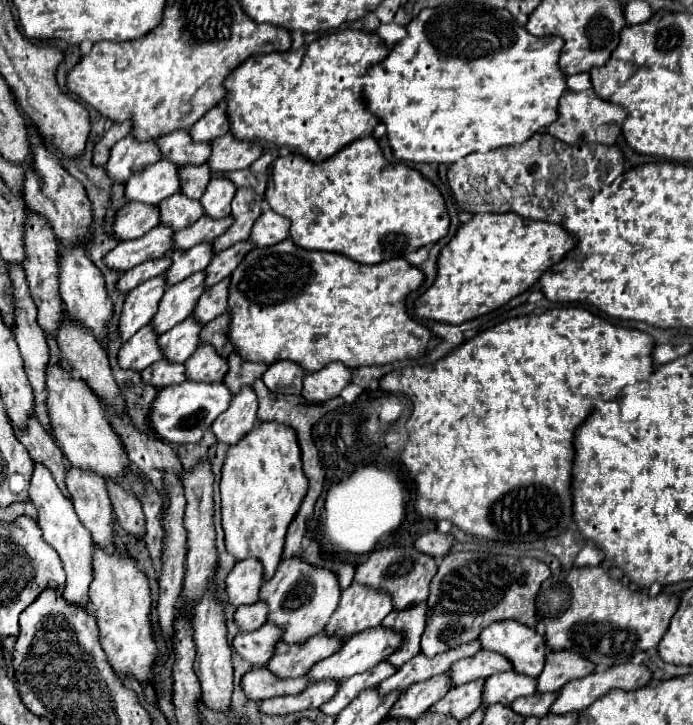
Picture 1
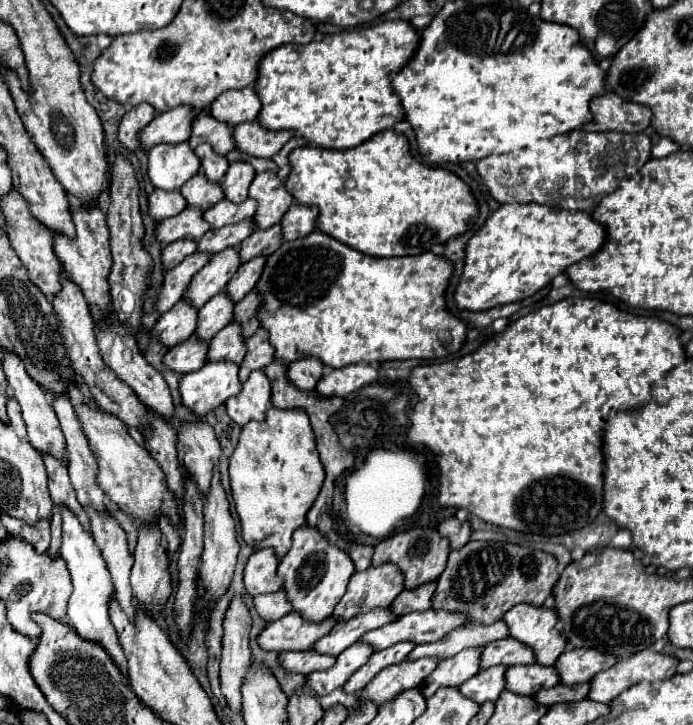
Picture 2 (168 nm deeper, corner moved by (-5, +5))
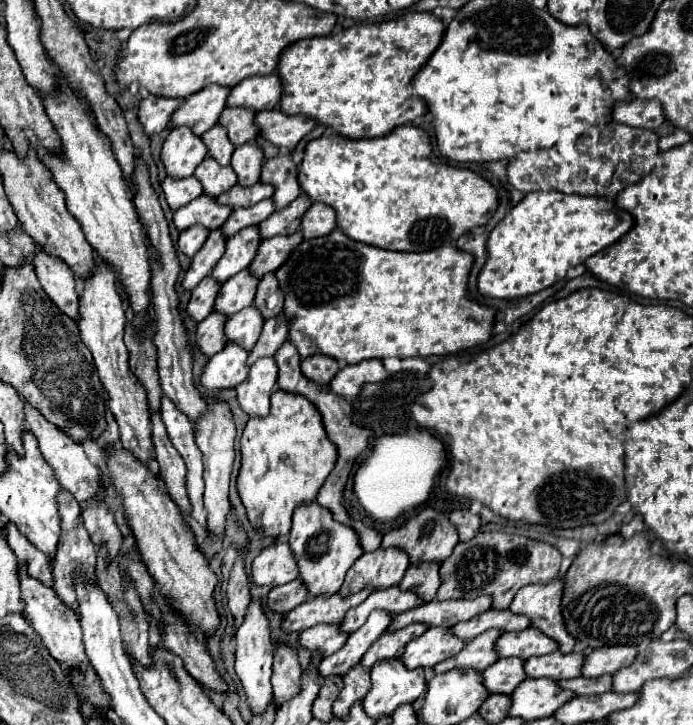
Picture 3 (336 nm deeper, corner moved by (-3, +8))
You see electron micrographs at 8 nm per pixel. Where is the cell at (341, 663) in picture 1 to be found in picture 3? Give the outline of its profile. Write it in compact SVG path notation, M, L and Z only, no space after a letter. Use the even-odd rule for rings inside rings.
M481 595L477 599L459 599L459 601L429 601L421 607L399 613L389 629L391 631L401 629L411 623L427 623L427 625L433 623L429 627L453 627L455 623L469 621L487 609L491 609L489 595Z

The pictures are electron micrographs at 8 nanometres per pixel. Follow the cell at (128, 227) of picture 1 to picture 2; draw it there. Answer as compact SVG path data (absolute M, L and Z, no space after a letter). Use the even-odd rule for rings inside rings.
M155 190L151 196L149 196L149 216L155 220L155 222L161 222L169 216L175 216L179 214L181 210L185 210L185 198L181 198L179 190L175 192L163 192L163 190Z

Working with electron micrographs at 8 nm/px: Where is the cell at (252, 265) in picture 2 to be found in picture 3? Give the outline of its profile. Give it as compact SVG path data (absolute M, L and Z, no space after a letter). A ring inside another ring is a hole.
M301 231L295 235L275 235L271 239L265 239L257 251L257 257L249 265L251 271L255 271L255 275L259 277L277 271L291 257L291 253L301 245L301 241L303 241Z

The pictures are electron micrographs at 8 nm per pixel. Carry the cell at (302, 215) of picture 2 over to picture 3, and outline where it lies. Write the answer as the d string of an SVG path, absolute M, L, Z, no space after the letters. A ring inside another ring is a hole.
M313 203L311 209L305 213L301 231L305 239L313 237L323 237L335 229L335 211L329 205L323 203Z

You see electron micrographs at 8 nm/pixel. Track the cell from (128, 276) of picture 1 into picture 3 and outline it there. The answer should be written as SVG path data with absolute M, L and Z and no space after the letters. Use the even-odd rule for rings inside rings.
M193 225L189 229L185 229L179 237L179 249L187 255L187 257L193 257L205 243L205 239L209 237L209 229L203 227L203 225Z

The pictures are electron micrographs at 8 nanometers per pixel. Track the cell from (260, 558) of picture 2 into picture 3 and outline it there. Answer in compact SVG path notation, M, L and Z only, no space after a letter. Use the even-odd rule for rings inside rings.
M277 541L265 547L253 561L251 567L253 583L257 585L283 585L299 577L299 569L293 557L293 551L285 541Z

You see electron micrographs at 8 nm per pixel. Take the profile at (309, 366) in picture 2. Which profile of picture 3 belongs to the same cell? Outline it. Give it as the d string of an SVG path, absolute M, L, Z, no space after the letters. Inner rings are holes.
M319 353L319 355L311 355L311 357L303 359L301 367L303 367L303 375L307 379L311 379L311 381L315 381L319 385L325 385L337 375L339 361L329 357L329 355Z

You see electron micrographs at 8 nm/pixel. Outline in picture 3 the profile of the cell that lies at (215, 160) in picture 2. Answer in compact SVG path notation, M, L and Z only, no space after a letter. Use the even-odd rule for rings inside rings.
M221 125L211 127L211 129L203 135L203 141L205 141L207 149L209 149L209 155L211 155L219 165L229 165L231 155L233 155L233 151L235 151L235 145L229 141L225 127L221 127Z

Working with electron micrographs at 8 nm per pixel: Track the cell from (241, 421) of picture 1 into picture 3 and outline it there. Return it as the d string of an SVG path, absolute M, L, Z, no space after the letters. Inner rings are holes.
M273 357L259 359L251 371L249 377L237 387L237 399L243 411L253 415L267 415L269 413L269 397L273 393L273 387L277 383L277 363Z

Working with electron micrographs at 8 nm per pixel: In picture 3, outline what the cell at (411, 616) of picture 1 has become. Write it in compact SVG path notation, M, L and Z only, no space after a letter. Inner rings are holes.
M425 561L425 563L413 563L407 567L399 587L405 591L415 591L419 593L425 601L431 601L441 585L439 577L439 567L441 563L437 561Z

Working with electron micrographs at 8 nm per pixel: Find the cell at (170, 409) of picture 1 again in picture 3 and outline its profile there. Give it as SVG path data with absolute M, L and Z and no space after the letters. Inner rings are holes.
M227 343L227 347L213 355L203 371L201 383L207 391L217 391L221 387L237 387L247 379L249 375L249 365L247 365L249 353L237 345L237 343Z

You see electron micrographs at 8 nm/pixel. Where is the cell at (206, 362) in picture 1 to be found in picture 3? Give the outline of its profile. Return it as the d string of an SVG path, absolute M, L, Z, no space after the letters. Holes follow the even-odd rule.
M245 307L243 311L235 313L233 317L229 317L227 325L225 325L225 335L229 341L239 343L241 347L245 347L247 351L251 351L253 343L257 343L261 329L263 329L263 317L259 313L257 307Z

